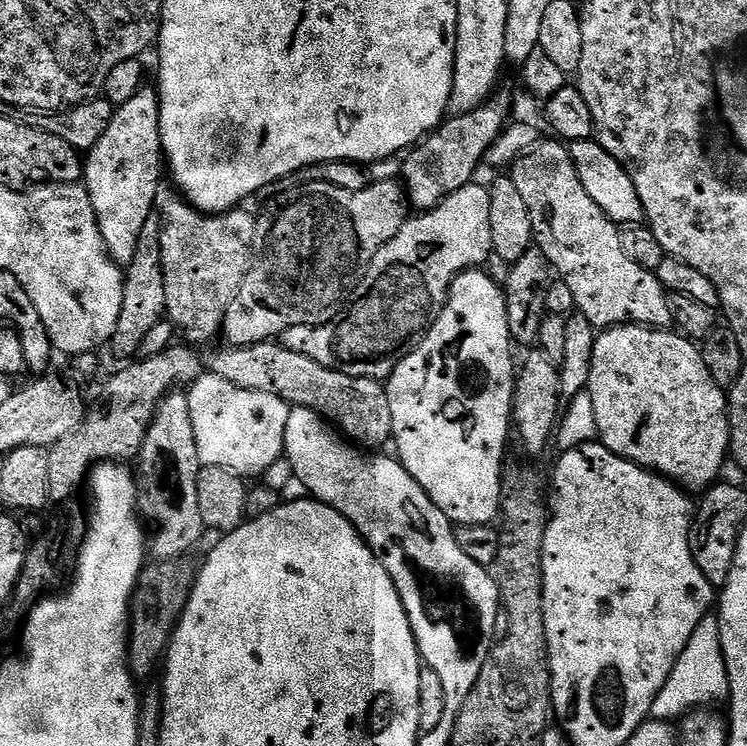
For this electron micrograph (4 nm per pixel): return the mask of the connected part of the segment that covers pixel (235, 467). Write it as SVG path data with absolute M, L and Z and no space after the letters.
M211 374L198 377L195 384L187 389L187 394L190 402L190 422L194 422L194 442L198 442L201 465L229 468L245 478L263 477L268 468L283 457L286 418L290 406L282 398L266 394L262 390L246 390L242 386L234 386L234 382Z

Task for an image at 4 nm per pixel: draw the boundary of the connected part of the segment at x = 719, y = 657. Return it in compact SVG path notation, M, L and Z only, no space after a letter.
M710 614L698 622L698 630L690 634L690 642L686 642L686 650L678 654L674 662L674 670L670 670L670 678L666 678L666 686L658 690L658 698L654 698L652 716L665 722L675 721L675 716L687 717L693 710L712 706L715 700L728 696L728 675L726 662L722 654L722 638L720 637L720 621Z

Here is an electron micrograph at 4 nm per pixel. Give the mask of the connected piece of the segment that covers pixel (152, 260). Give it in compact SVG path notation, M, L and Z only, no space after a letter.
M153 214L146 218L142 234L138 234L138 246L134 246L134 258L124 268L124 293L122 312L118 314L116 333L110 341L110 349L120 362L131 361L140 353L146 333L166 316L166 282L162 274L162 246L160 245L160 218Z

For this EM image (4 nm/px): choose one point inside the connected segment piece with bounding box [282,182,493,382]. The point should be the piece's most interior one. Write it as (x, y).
(404, 290)

